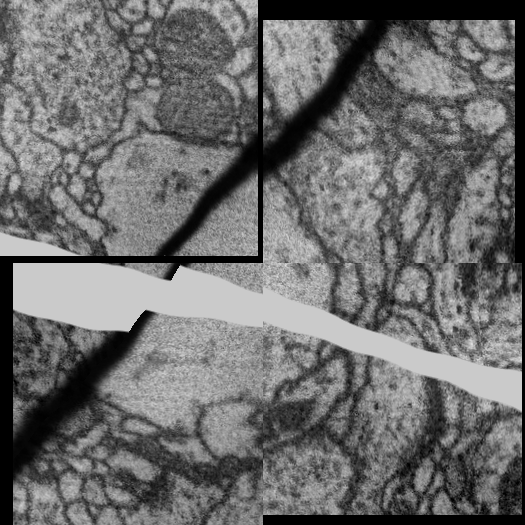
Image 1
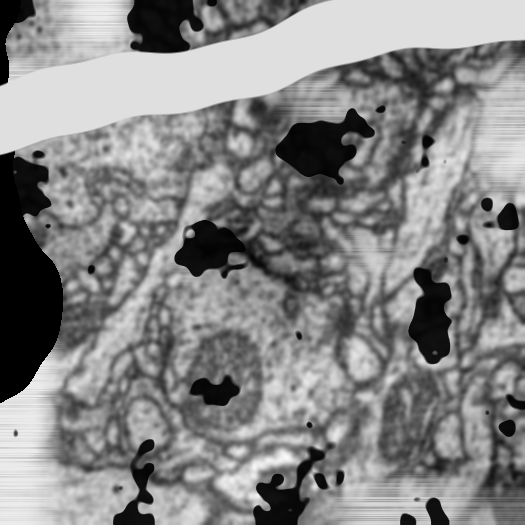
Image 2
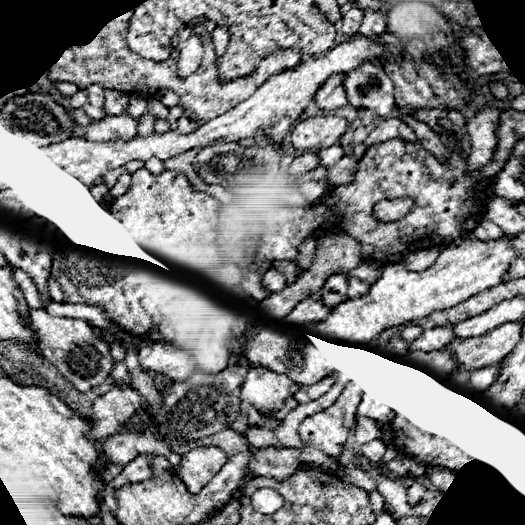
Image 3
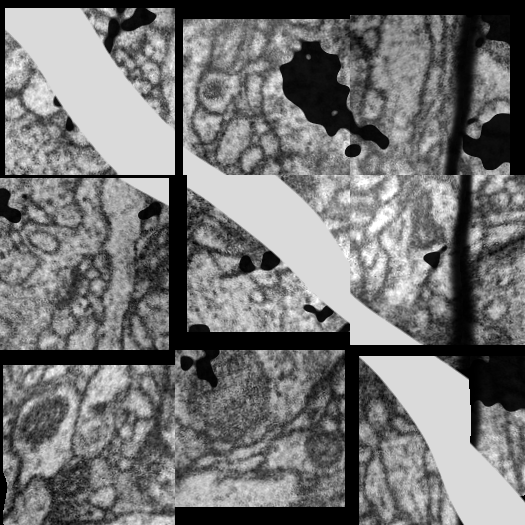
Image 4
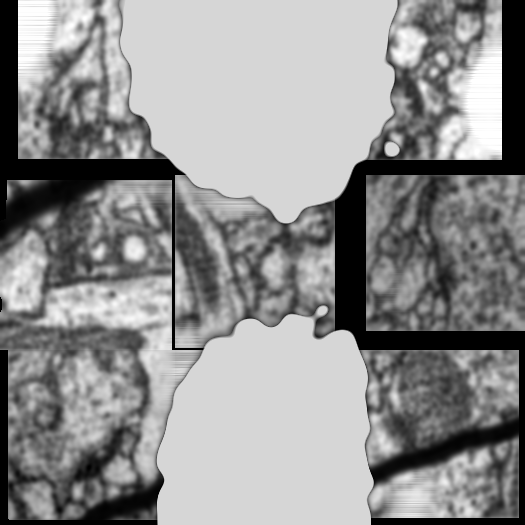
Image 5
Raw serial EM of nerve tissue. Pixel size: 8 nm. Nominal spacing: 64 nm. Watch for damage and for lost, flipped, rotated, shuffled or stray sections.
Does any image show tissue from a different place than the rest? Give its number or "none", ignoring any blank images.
1

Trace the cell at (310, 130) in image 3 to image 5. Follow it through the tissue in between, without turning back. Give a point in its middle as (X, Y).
(413, 281)

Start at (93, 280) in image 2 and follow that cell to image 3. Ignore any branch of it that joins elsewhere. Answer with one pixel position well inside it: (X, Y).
(93, 108)

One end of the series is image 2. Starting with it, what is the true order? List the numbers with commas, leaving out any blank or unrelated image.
2, 3, 4, 5

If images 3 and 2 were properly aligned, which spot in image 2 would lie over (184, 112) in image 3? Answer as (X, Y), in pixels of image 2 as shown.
(150, 229)

